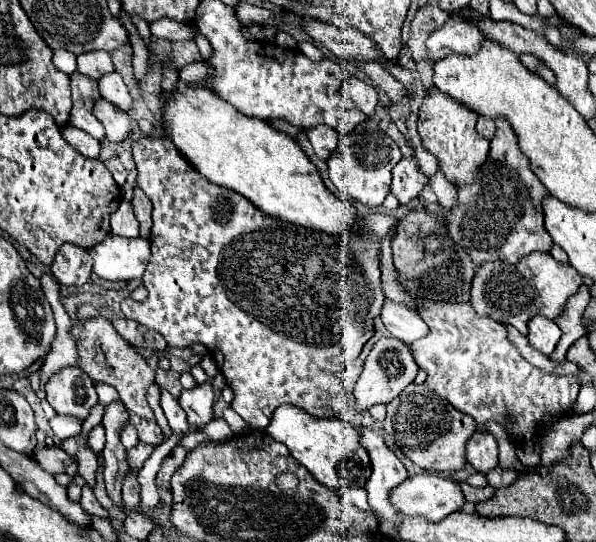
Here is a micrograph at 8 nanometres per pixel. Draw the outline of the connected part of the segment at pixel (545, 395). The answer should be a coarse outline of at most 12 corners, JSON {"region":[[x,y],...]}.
{"region":[[416,296],[424,384],[478,432],[530,442],[578,378],[528,364],[504,324]]}

